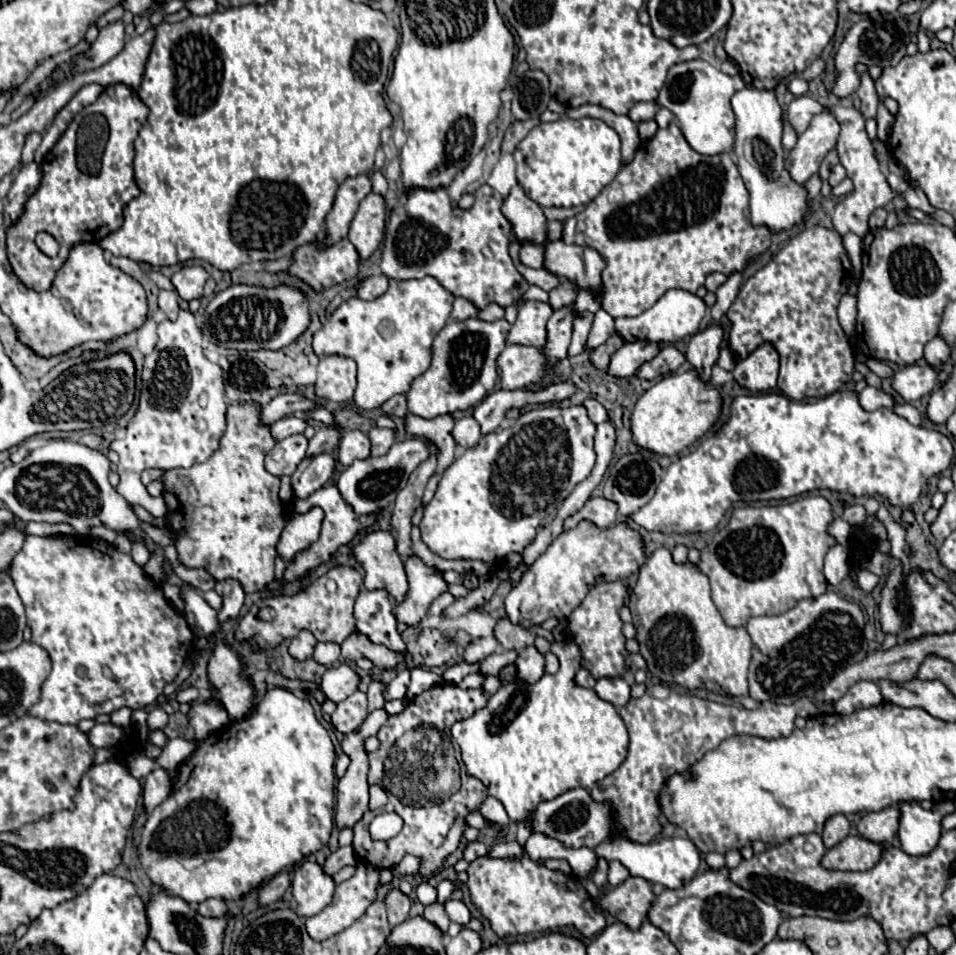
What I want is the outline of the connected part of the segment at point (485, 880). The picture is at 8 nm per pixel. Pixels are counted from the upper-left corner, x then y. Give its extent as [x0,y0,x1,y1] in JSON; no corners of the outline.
[467,858,605,936]

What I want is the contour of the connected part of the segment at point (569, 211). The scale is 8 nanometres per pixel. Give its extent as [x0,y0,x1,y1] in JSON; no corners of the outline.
[543,208,577,222]

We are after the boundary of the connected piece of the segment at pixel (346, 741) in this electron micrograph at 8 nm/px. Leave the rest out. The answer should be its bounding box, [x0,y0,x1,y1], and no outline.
[335,708,387,828]

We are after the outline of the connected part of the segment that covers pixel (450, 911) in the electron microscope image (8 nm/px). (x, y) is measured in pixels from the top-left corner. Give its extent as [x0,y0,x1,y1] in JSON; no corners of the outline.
[443,900,471,924]

